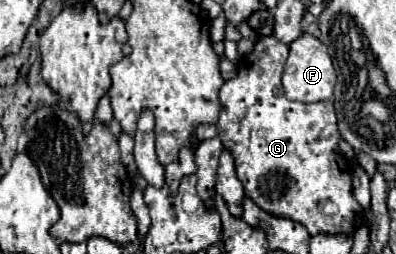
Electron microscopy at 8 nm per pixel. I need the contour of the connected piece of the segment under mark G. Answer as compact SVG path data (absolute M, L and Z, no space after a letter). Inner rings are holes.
M275 36L259 38L253 52L241 60L237 76L221 86L221 116L217 122L217 132L223 146L235 158L237 178L243 184L245 196L249 196L261 210L273 212L273 216L289 216L303 224L311 236L317 234L353 234L363 224L363 208L353 196L351 188L351 166L337 152L339 130L333 102L317 102L313 108L307 104L291 102L285 98L281 88L281 74L285 60L289 56L289 46Z

